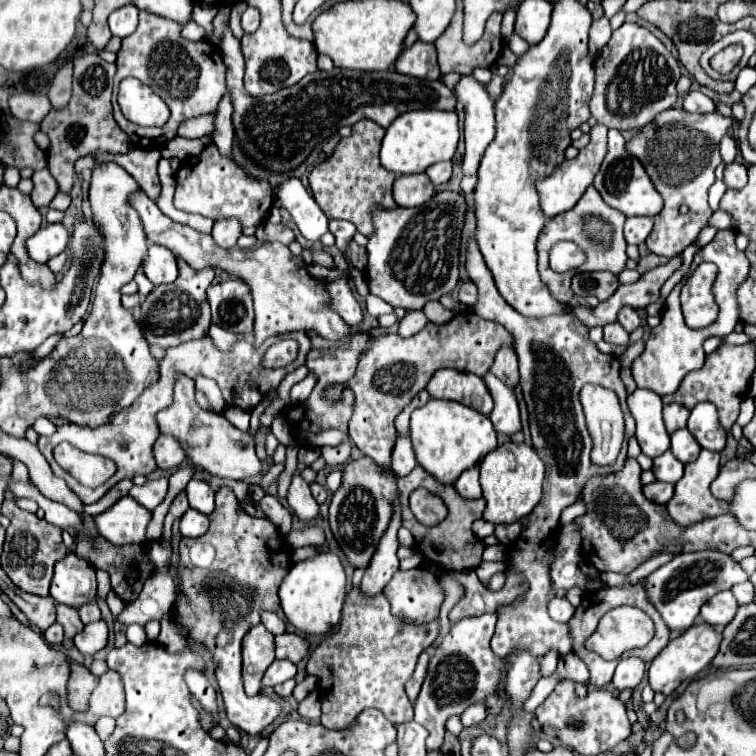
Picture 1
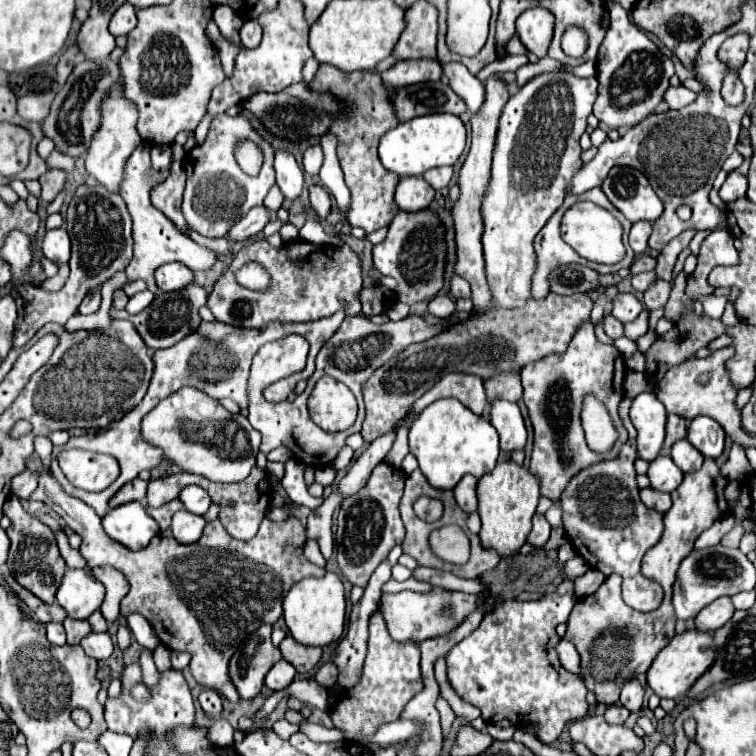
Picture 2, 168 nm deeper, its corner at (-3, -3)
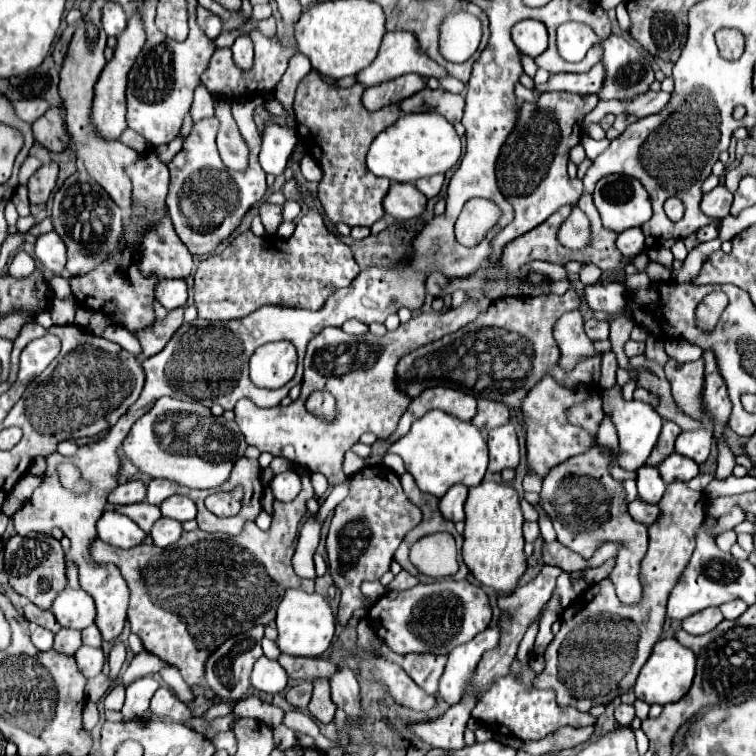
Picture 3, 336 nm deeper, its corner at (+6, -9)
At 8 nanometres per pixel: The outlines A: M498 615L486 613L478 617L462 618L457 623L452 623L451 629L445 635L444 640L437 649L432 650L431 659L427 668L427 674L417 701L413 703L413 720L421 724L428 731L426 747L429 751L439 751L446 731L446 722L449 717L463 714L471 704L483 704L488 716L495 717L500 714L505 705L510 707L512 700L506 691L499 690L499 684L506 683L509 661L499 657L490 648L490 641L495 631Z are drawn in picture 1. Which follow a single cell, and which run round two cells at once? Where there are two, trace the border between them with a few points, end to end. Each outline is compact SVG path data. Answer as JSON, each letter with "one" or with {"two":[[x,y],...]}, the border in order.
{"A":"one"}

